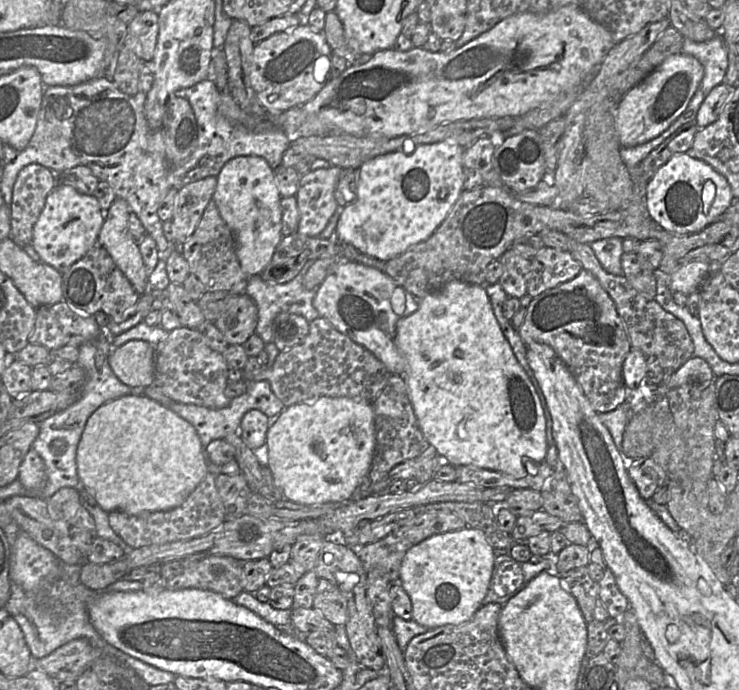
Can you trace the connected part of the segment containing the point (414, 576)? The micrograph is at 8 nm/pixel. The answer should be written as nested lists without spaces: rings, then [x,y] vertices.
[[[469,526],[432,535],[411,547],[403,558],[399,583],[410,597],[412,619],[429,629],[469,621],[482,607],[494,560],[494,548],[485,533]]]

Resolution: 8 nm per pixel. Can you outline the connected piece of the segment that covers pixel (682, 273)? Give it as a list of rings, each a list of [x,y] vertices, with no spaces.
[[[687,262],[670,274],[671,290],[681,292],[686,296],[699,291],[700,286],[711,271],[712,266],[709,262]]]

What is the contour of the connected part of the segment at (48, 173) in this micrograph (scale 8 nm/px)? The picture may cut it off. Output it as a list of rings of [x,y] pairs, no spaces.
[[[38,163],[28,164],[19,171],[13,186],[10,204],[10,237],[22,248],[32,244],[34,224],[45,205],[47,195],[57,185],[57,182],[55,172]]]

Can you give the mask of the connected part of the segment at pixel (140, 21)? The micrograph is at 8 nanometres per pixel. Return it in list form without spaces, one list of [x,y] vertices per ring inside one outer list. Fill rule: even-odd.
[[[154,10],[139,12],[128,24],[131,47],[138,57],[151,61],[159,33],[159,13]]]

